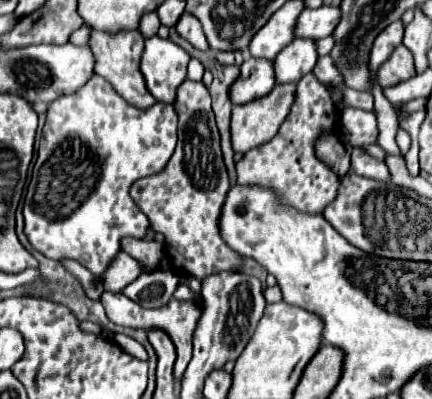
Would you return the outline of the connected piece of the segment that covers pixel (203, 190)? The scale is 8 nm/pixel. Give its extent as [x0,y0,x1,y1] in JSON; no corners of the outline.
[130,80,242,280]

